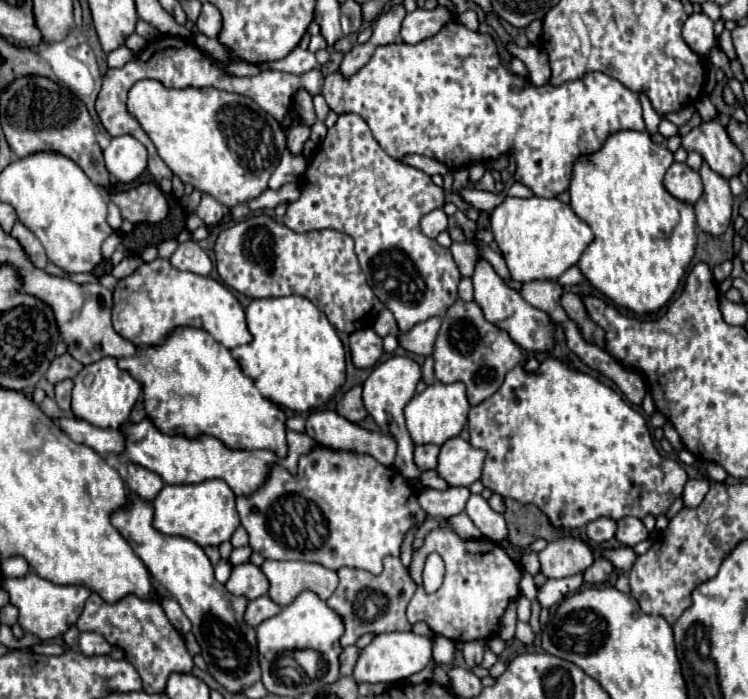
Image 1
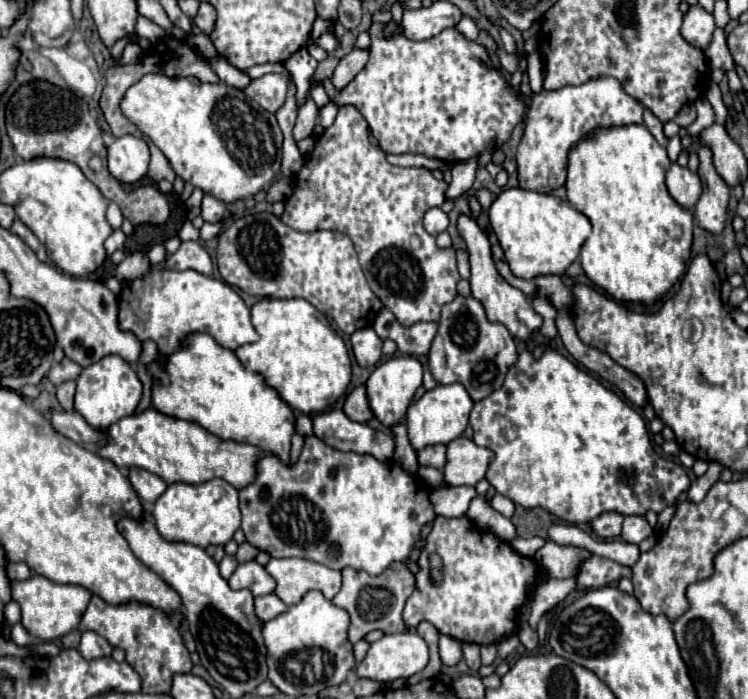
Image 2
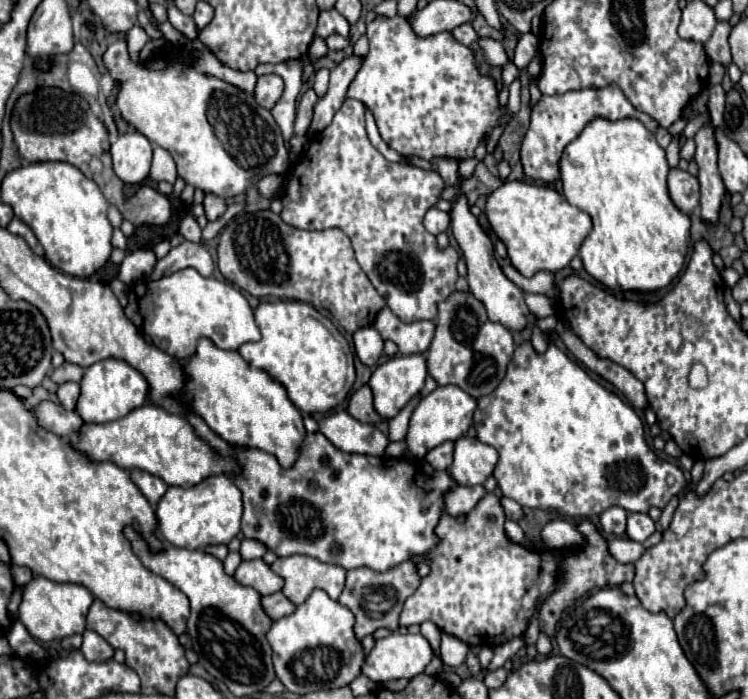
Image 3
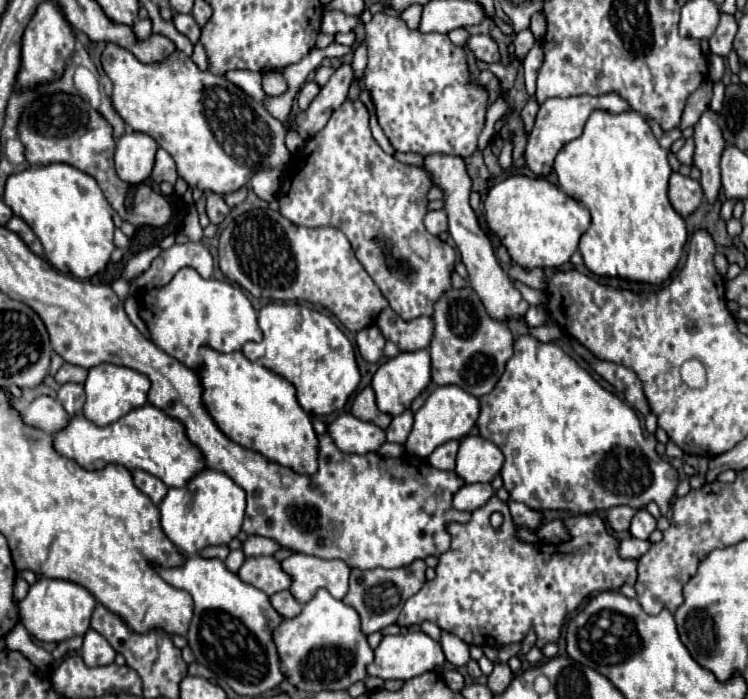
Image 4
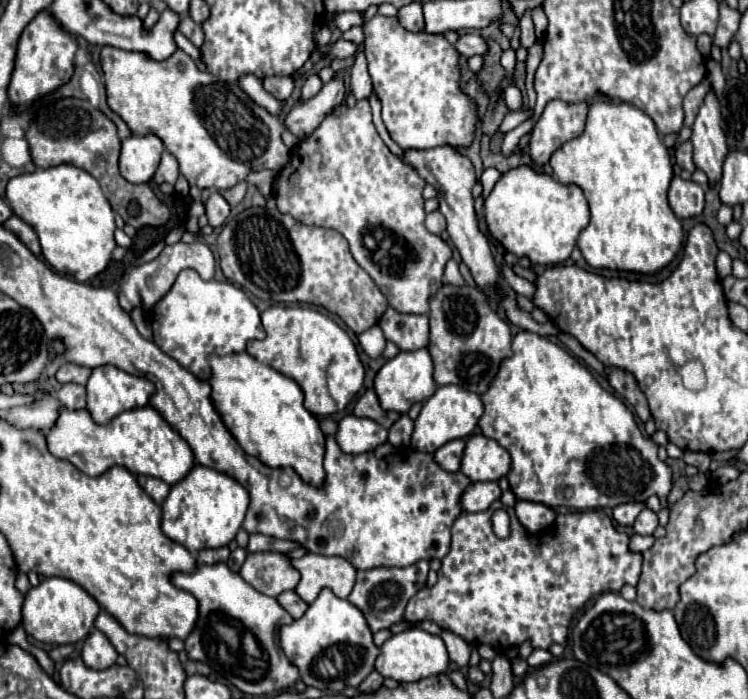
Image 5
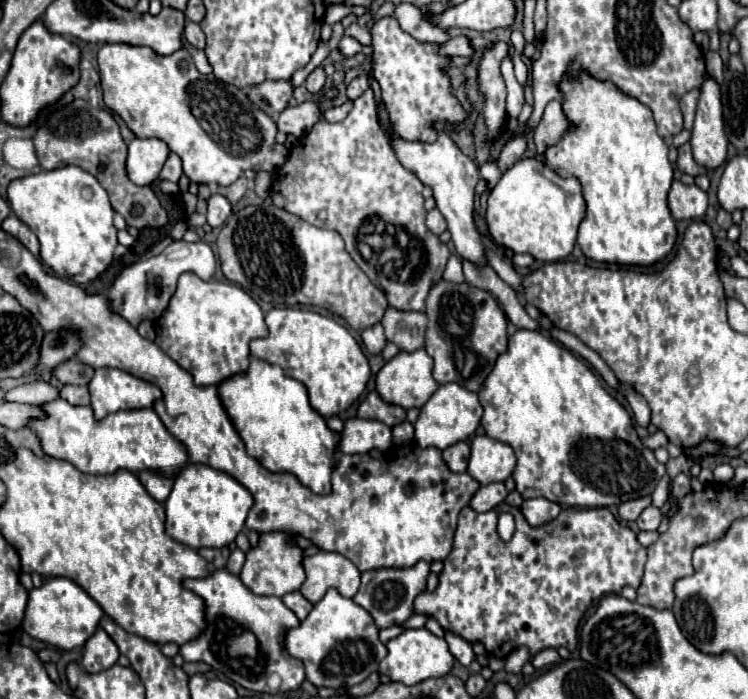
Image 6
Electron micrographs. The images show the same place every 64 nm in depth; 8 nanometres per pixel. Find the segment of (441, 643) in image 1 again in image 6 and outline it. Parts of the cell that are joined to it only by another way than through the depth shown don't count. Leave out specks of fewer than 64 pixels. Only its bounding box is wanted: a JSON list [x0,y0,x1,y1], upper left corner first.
[444,632,488,666]

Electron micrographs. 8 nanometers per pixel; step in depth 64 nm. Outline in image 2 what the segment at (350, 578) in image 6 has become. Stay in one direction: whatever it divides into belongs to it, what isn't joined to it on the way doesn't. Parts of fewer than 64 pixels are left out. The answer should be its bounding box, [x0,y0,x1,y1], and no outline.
[266,558,342,604]

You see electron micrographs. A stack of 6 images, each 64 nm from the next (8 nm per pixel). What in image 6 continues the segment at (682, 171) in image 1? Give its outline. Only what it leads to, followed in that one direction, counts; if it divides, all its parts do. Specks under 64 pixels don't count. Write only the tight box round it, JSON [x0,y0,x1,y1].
[668,182,708,220]

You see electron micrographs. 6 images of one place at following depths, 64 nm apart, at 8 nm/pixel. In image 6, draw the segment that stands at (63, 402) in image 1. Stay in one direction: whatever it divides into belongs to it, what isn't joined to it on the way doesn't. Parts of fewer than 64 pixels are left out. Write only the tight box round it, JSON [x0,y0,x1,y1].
[60,384,90,404]

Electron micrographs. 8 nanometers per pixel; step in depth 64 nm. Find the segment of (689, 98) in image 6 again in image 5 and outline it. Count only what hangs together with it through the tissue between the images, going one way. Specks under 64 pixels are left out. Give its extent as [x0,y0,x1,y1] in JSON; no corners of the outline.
[684,78,712,126]

